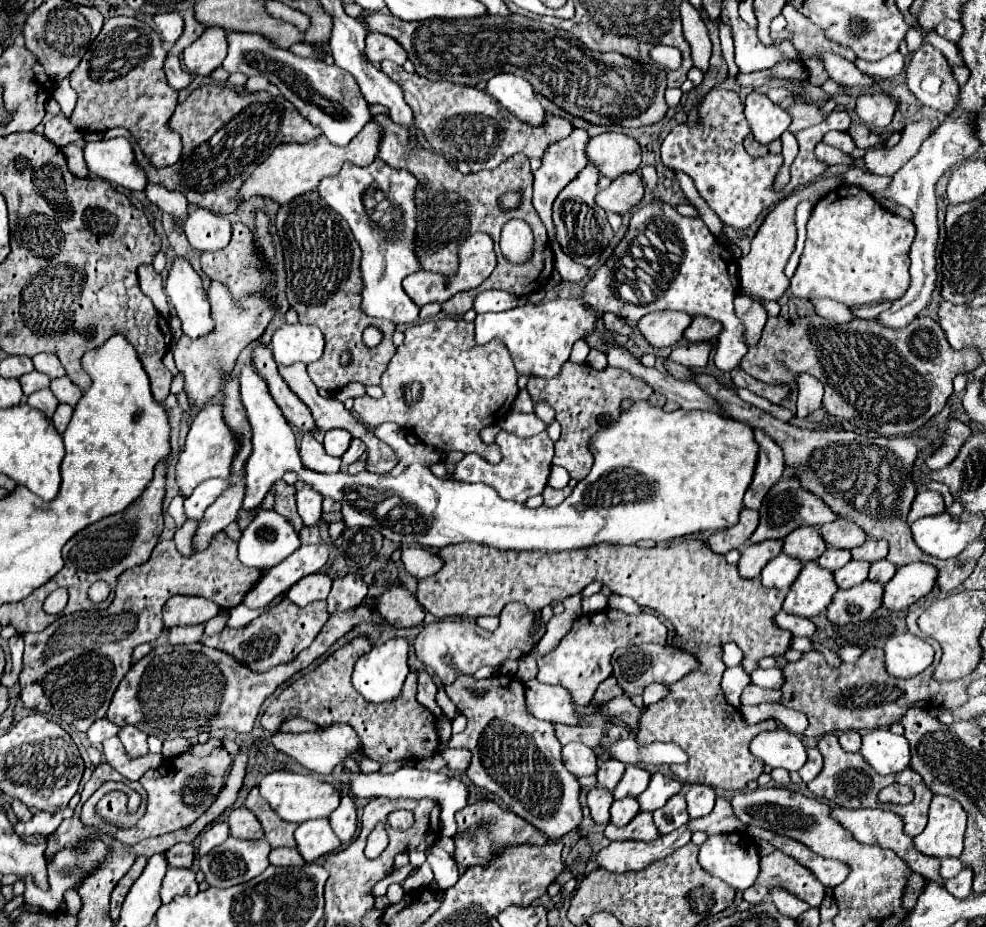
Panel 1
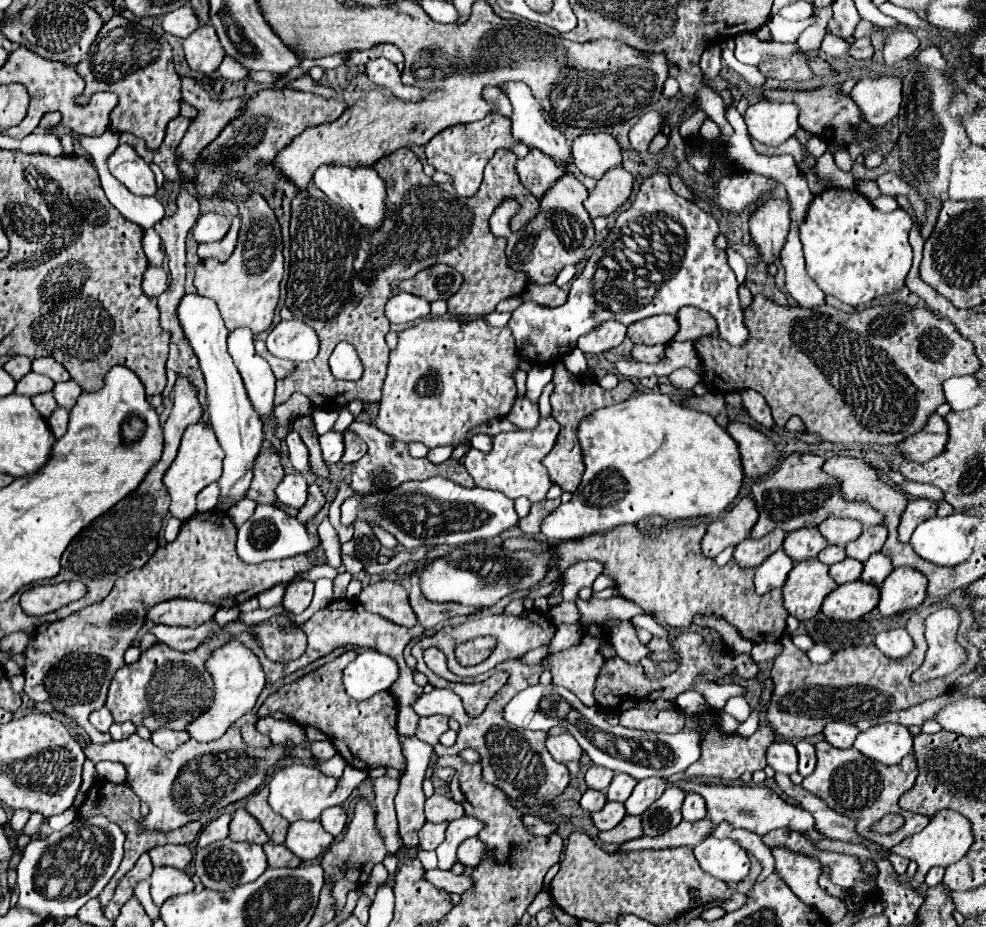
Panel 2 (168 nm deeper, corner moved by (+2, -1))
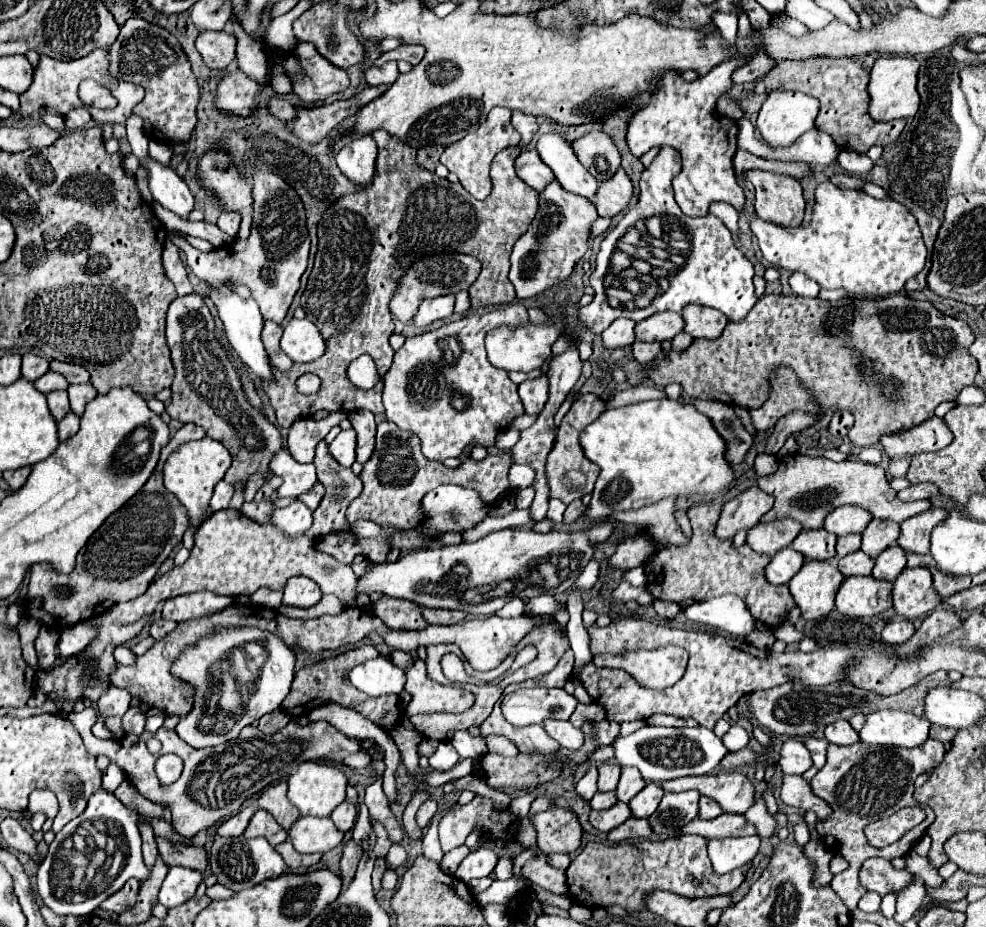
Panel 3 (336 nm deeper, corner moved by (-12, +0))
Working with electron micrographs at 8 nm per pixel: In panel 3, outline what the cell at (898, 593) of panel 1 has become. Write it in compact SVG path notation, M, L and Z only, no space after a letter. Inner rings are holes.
M905 568L895 580L893 608L903 618L917 618L935 610L943 598L933 588L927 568Z

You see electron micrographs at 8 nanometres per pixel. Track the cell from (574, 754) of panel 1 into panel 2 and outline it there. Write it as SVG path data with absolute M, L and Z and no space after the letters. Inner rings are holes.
M561 733L561 735L547 735L545 741L549 753L559 761L559 763L569 763L569 761L579 761L583 755L583 749L577 745L575 737L571 733Z

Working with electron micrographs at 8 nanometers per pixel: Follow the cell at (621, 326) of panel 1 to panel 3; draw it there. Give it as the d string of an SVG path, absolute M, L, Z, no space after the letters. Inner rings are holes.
M619 318L615 320L603 334L603 346L605 348L623 348L623 346L631 346L635 342L635 322L629 318Z

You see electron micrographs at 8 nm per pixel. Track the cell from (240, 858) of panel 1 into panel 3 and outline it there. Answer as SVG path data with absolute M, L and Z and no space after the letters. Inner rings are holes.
M239 836L239 838L215 838L211 852L209 852L209 868L219 878L217 880L219 884L223 884L225 888L229 888L233 892L239 892L239 890L257 886L263 880L281 876L285 870L285 862L283 862L281 854L267 840L263 840L263 838L247 840L247 838Z

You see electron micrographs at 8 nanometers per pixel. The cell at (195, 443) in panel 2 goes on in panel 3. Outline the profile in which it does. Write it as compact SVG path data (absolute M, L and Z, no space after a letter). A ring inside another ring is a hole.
M205 436L201 440L195 440L195 442L187 442L183 446L179 446L167 460L165 464L165 488L169 492L173 492L179 502L187 508L187 516L189 516L189 528L197 526L205 514L205 510L209 508L209 500L213 496L213 488L217 482L223 480L227 468L231 466L233 458L229 454L229 450L219 444L217 440Z

